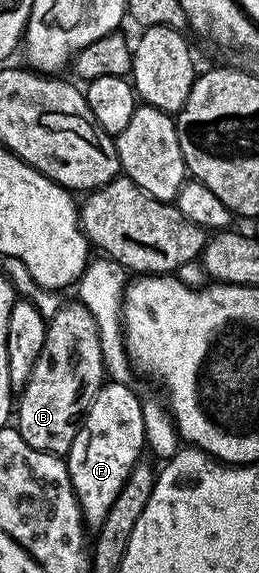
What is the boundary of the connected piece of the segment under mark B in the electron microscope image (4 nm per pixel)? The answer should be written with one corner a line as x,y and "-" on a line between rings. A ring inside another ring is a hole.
71,301
54,316
49,316
44,349
40,349
40,357
36,357
36,366
32,368
32,377
28,377
28,385
24,385
17,396
16,426
20,437
24,437
24,441
37,451
59,457
69,456
80,420
102,388
105,375
106,366
96,321
83,303

